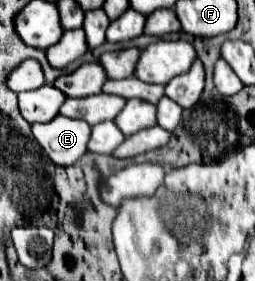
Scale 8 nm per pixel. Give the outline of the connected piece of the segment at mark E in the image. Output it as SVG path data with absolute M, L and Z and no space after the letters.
M58 115L48 123L34 123L32 135L46 155L62 167L74 165L86 151L92 127L82 119Z

